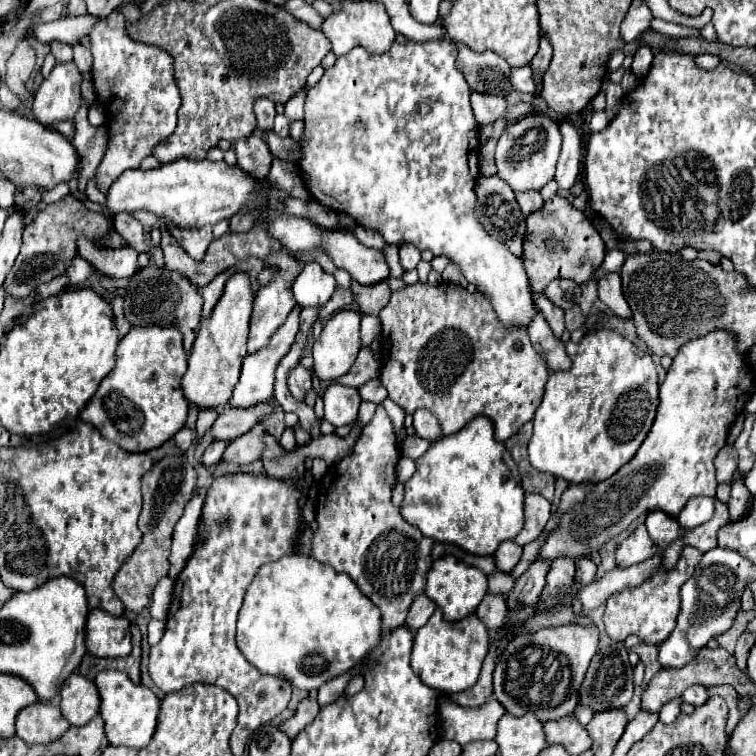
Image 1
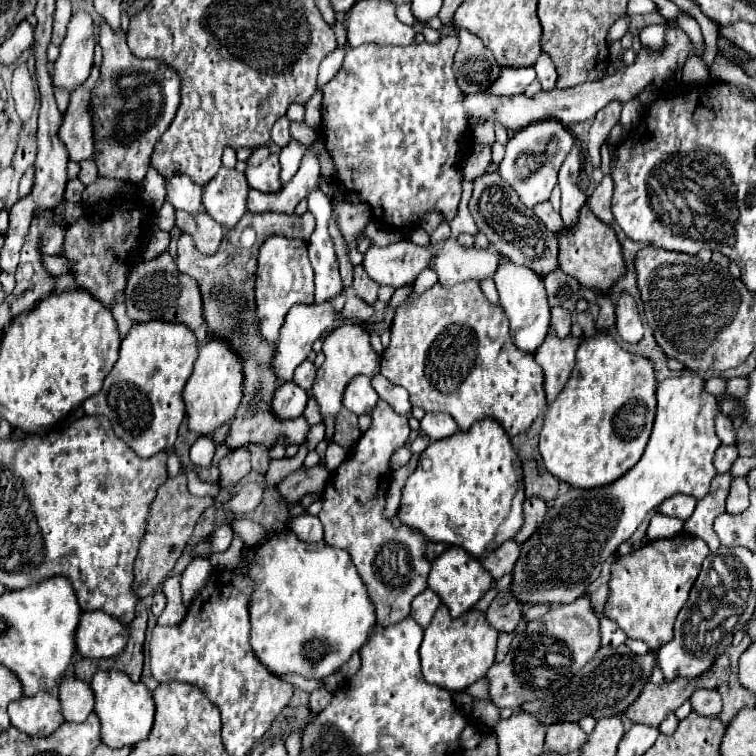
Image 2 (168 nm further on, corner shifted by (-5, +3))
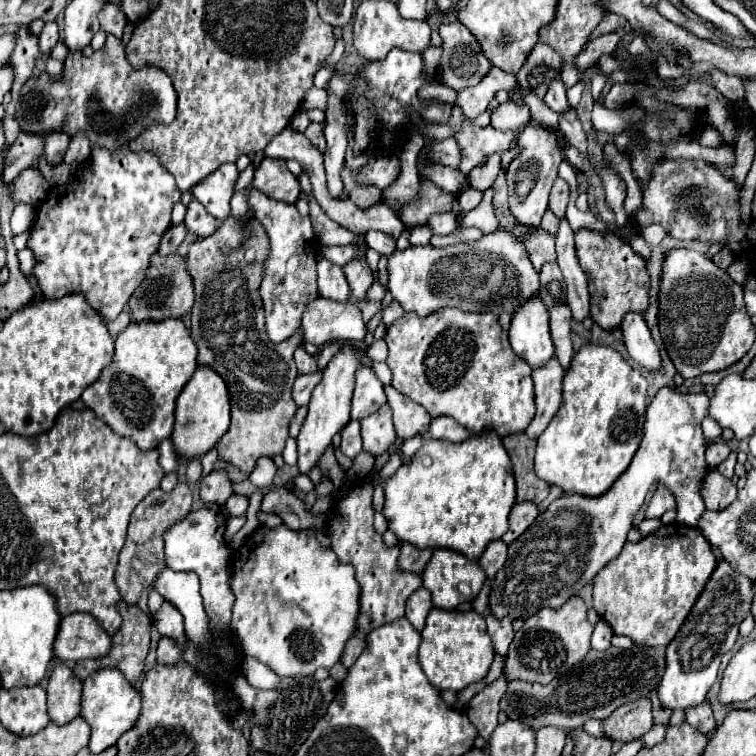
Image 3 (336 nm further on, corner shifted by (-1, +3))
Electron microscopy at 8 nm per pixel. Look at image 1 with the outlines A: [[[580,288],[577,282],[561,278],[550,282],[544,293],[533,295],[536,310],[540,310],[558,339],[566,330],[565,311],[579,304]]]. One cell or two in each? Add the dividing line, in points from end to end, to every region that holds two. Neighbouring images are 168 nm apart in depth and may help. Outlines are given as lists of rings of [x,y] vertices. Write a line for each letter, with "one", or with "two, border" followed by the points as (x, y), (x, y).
A: two, border (543, 295), (554, 303), (564, 311)

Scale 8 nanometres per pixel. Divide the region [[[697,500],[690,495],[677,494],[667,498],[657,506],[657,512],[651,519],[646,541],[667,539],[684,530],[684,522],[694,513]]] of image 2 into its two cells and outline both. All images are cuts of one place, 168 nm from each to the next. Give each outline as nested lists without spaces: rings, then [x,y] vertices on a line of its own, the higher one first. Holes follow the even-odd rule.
[[[677,494],[674,497],[667,498],[657,506],[657,512],[662,515],[668,515],[681,519],[682,521],[687,521],[694,513],[697,500],[690,495]]]
[[[656,512],[646,531],[646,541],[671,538],[672,535],[679,534],[682,530],[684,530],[684,521]]]

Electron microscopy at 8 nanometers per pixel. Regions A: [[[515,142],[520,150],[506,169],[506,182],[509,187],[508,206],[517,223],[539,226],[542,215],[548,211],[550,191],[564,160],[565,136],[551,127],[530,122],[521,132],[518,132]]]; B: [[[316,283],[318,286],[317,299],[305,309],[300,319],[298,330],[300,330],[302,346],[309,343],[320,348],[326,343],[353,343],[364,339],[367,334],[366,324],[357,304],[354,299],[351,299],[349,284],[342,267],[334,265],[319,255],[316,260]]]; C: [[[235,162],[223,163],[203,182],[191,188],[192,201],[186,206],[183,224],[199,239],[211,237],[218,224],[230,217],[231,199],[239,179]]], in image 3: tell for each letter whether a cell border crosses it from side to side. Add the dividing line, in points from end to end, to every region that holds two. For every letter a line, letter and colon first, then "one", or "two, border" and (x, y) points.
A: one
B: two, border (318, 296), (333, 300), (350, 299)
C: two, border (192, 198), (196, 199), (219, 222)

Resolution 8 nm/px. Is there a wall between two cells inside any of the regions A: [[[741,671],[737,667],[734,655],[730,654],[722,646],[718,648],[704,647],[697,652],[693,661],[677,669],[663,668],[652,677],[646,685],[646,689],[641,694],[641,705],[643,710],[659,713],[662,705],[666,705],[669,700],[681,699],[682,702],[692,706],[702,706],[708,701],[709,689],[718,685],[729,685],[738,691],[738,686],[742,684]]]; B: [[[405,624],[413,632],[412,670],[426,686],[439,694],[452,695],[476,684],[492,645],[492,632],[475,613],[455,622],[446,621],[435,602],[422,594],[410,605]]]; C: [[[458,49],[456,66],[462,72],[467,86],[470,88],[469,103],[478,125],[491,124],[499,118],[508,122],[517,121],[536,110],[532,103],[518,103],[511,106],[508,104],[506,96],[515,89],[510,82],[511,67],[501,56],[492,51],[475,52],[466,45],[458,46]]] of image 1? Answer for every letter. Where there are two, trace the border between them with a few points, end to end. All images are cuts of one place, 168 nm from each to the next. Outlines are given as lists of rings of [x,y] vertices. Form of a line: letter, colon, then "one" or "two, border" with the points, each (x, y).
A: two, border (708, 689), (704, 685), (696, 683), (690, 685), (681, 694), (681, 698)
B: two, border (436, 608), (425, 623), (413, 632)
C: two, border (471, 91), (501, 94), (505, 98)

